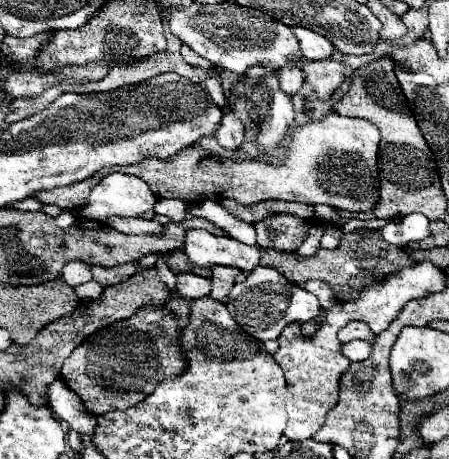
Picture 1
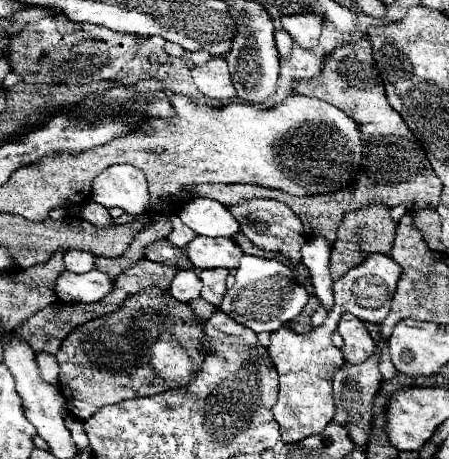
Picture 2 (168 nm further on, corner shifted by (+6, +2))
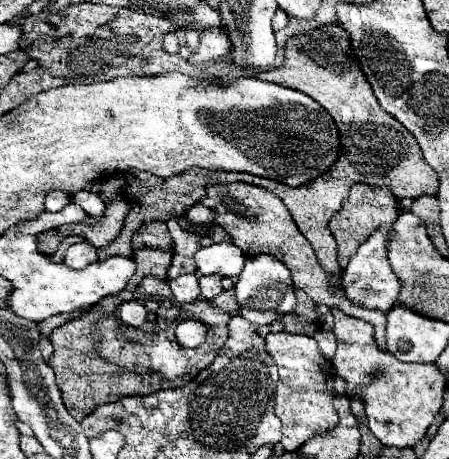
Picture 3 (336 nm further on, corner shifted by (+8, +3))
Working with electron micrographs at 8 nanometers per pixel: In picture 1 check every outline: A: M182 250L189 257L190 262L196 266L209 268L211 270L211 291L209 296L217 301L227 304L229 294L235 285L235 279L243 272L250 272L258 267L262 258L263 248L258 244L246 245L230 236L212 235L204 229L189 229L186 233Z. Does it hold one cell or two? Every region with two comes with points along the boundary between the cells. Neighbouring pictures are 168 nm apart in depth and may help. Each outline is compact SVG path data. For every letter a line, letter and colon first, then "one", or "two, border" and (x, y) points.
A: two, border (208, 267), (211, 264), (223, 264), (236, 267), (242, 272)

